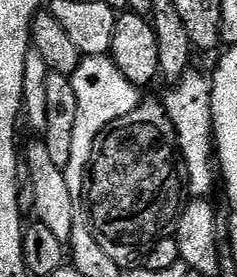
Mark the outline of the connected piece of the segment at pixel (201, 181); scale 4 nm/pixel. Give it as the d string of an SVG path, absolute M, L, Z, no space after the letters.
M196 72L184 74L163 98L166 112L177 129L177 139L181 145L183 165L188 174L187 190L194 199L205 200L213 190L215 178L215 135L213 132L213 109L211 96L213 88L208 77Z

